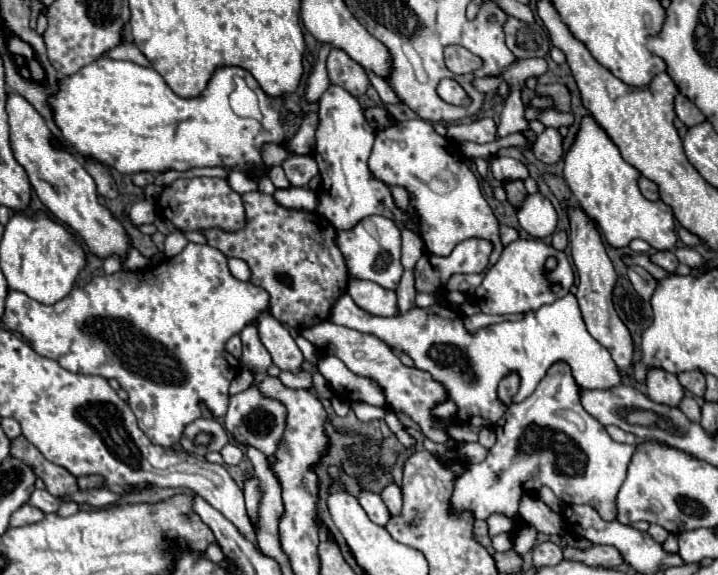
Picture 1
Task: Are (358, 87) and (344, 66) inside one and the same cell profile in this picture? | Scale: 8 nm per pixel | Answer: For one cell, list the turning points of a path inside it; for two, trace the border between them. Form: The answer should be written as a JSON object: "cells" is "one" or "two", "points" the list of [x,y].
{"cells":"one","points":[[352,77]]}

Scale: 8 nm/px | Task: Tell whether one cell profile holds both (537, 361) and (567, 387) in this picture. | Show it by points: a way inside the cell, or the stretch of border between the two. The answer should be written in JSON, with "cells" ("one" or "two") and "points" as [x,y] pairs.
{"cells":"two","points":[[512,401],[519,403],[528,398],[537,389],[547,370],[555,362],[560,361],[565,361],[569,364],[577,384],[582,389]]}

